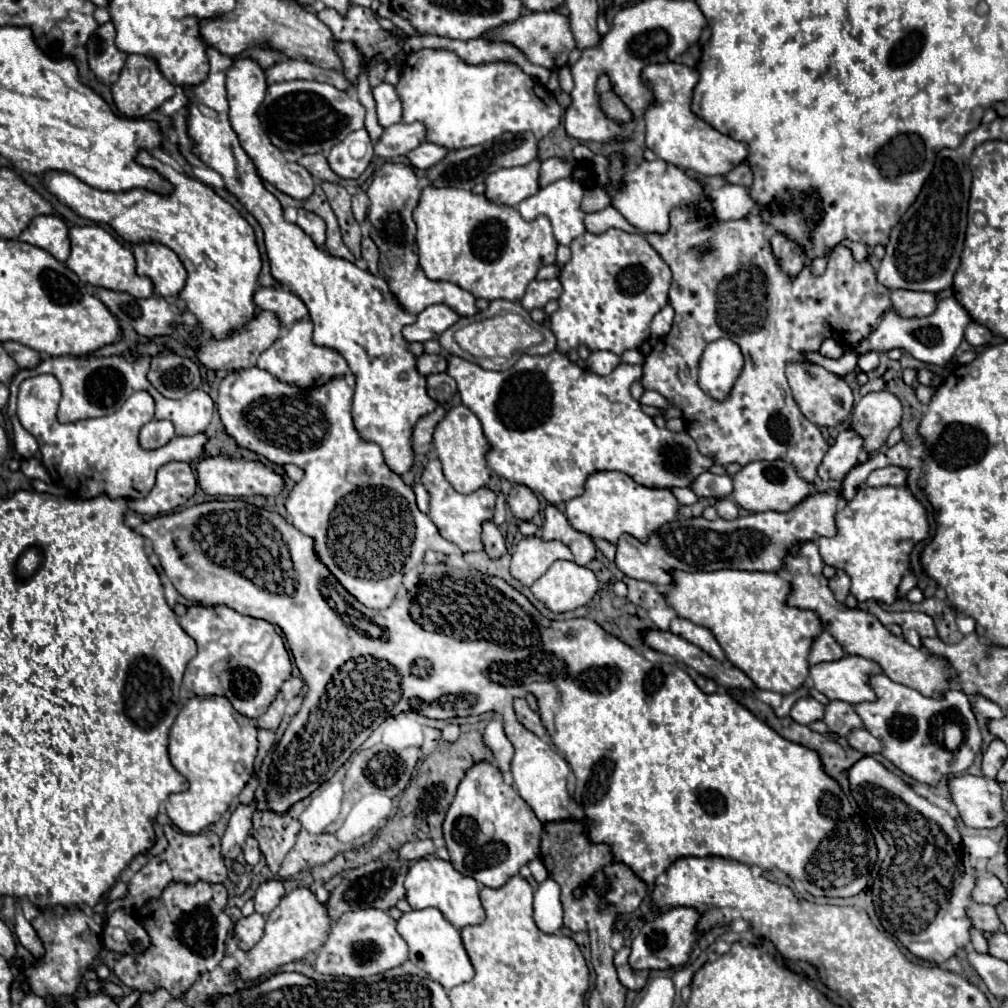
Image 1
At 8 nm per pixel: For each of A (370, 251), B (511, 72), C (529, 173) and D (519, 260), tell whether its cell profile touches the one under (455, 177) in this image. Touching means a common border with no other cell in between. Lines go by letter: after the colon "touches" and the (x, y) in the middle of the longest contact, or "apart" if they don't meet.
A: apart
B: touches (495, 138)
C: touches (508, 167)
D: touches (447, 187)

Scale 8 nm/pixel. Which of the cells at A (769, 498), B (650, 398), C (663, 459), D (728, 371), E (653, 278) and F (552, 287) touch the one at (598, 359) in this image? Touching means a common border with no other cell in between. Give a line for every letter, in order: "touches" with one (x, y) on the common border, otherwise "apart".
A: apart
B: apart
C: touches (598, 373)
D: apart
E: touches (606, 350)
F: apart

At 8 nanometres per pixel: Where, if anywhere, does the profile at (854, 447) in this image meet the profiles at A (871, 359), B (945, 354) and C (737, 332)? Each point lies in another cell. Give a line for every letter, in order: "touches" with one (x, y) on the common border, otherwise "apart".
A: apart
B: apart
C: touches (819, 463)

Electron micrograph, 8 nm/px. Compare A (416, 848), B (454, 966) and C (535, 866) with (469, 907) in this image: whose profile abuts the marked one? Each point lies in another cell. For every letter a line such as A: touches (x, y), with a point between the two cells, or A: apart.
A: touches (422, 858)
B: touches (441, 913)
C: apart

